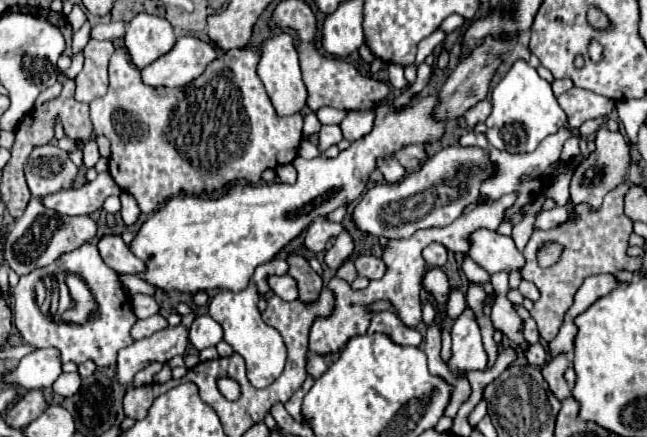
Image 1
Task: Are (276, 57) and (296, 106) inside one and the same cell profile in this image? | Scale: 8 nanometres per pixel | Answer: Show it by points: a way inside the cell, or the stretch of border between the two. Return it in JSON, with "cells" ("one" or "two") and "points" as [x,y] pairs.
{"cells":"one","points":[[280,83]]}

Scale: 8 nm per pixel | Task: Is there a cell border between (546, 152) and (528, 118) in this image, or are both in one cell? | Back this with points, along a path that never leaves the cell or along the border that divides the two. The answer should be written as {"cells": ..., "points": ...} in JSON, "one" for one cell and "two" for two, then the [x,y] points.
{"cells":"two","points":[[516,154],[534,151],[543,139],[546,139],[549,135],[554,135],[564,126]]}

